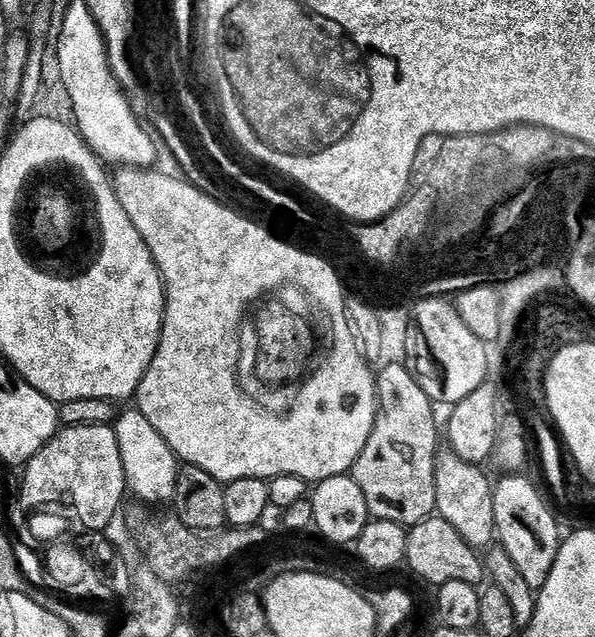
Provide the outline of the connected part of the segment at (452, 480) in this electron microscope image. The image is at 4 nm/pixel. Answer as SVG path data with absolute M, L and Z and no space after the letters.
M451 448L441 449L435 462L435 500L437 513L459 530L462 538L477 550L489 547L496 536L493 483L479 465L463 461Z

